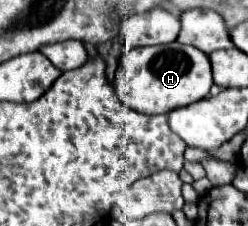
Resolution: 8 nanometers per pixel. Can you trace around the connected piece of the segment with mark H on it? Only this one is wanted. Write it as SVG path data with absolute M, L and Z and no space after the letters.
M124 41L121 47L115 91L119 99L133 111L145 115L169 113L173 109L205 99L209 95L211 85L213 79L209 57L191 45L181 45L173 41L155 47L129 47Z

